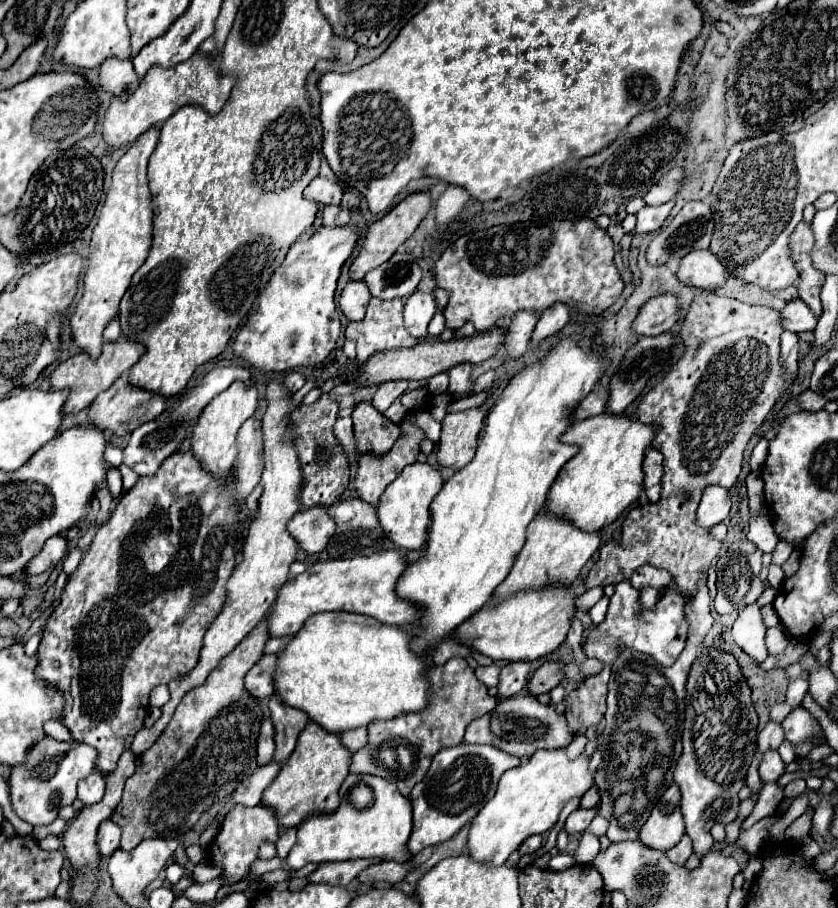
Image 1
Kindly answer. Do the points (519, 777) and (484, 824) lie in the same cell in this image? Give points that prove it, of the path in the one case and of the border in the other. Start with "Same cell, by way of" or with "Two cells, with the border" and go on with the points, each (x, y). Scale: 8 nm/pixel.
Same cell, by way of (501, 800)

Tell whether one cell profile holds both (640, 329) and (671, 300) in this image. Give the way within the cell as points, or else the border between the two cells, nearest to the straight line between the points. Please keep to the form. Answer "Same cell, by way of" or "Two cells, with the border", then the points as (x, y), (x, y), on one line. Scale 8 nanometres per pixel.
Same cell, by way of (655, 303)

